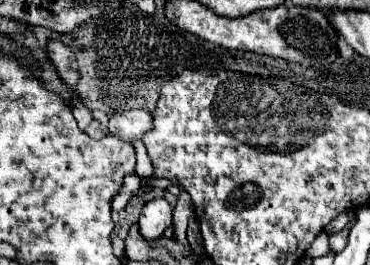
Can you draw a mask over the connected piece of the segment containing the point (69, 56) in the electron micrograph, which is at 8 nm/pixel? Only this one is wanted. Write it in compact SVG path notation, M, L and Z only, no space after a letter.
M47 39L47 53L49 53L49 59L53 61L53 65L57 67L59 75L65 79L67 87L75 91L77 85L79 85L81 75L79 75L79 71L75 73L75 69L73 69L73 63L75 63L75 53L73 53L73 49L67 47L67 45L61 43L61 41L55 41L55 39L51 41L51 39Z

